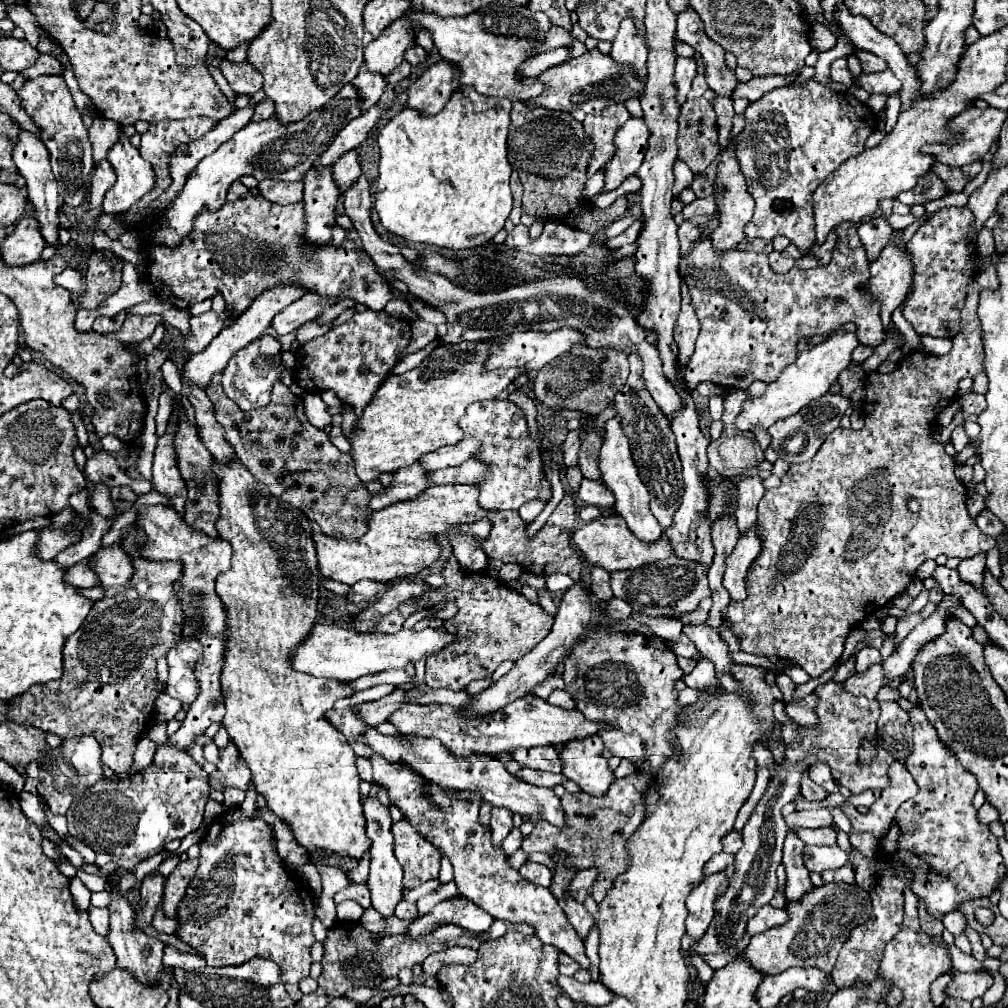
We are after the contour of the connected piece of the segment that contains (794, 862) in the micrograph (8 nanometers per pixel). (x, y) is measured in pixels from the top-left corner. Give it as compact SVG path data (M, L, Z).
M790 830L784 840L784 856L782 856L782 864L786 868L786 900L790 902L800 902L808 892L814 890L808 870L800 860L802 848L804 844L800 844L800 840L796 840L794 830Z

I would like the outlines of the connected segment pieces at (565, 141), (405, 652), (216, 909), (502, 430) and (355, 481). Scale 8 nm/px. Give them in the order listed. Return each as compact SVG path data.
M512 102L510 110L510 134L508 134L508 160L518 172L524 186L522 212L532 216L544 216L588 234L598 234L614 220L622 218L628 200L618 198L612 208L596 210L586 206L582 198L582 186L586 182L586 162L592 154L592 144L584 136L582 124L568 112L548 112L546 108L528 108L524 102Z
M314 624L306 640L292 650L292 668L296 672L304 672L318 678L334 678L340 682L352 682L360 676L390 670L390 668L406 668L410 660L420 660L422 656L434 656L440 648L454 644L454 636L446 630L434 630L426 628L422 632L414 630L400 630L392 636L380 634L380 632L366 632L358 634L348 628L340 626L326 626L326 624Z
M226 810L222 820L212 826L210 834L212 832L214 836L206 836L200 842L200 864L196 876L188 884L184 900L178 904L178 928L174 936L192 946L198 956L206 960L206 966L240 966L256 956L276 962L280 966L288 996L294 1000L294 1004L298 1004L302 998L298 982L310 974L310 946L316 940L312 934L314 898L284 870L284 862L274 852L276 838L270 826L260 818L260 812L254 812L250 820L242 820L238 810Z
M484 400L466 408L458 426L470 438L482 442L482 448L474 454L476 460L488 466L488 472L474 484L480 492L478 506L484 510L518 510L528 500L548 502L552 498L552 484L548 482L538 444L528 432L524 412L510 400Z
M222 374L212 376L212 380L206 386L206 394L214 404L214 414L216 414L218 424L224 428L224 438L232 444L240 462L256 476L256 480L264 482L272 490L272 494L300 508L310 520L316 520L325 534L342 536L346 539L363 536L368 531L368 516L372 513L368 507L372 494L356 476L356 472L352 472L352 464L348 464L348 456L340 452L328 440L328 434L324 430L314 428L306 420L302 398L292 394L290 388L284 386L282 382L276 382L272 386L272 396L270 396L268 406L252 410L252 412L244 412L230 398L226 398L226 394L220 388L220 378Z

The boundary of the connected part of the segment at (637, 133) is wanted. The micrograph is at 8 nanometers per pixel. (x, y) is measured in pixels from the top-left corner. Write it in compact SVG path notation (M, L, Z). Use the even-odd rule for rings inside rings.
M630 118L620 132L616 132L614 146L616 152L604 170L604 188L602 192L610 192L618 188L628 176L640 168L644 160L644 148L648 142L648 128L644 128L644 118Z

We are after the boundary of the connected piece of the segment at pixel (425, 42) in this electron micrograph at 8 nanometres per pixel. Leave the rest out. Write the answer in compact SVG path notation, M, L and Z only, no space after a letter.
M419 30L416 34L416 43L428 52L428 56L434 56L434 45L427 30Z

